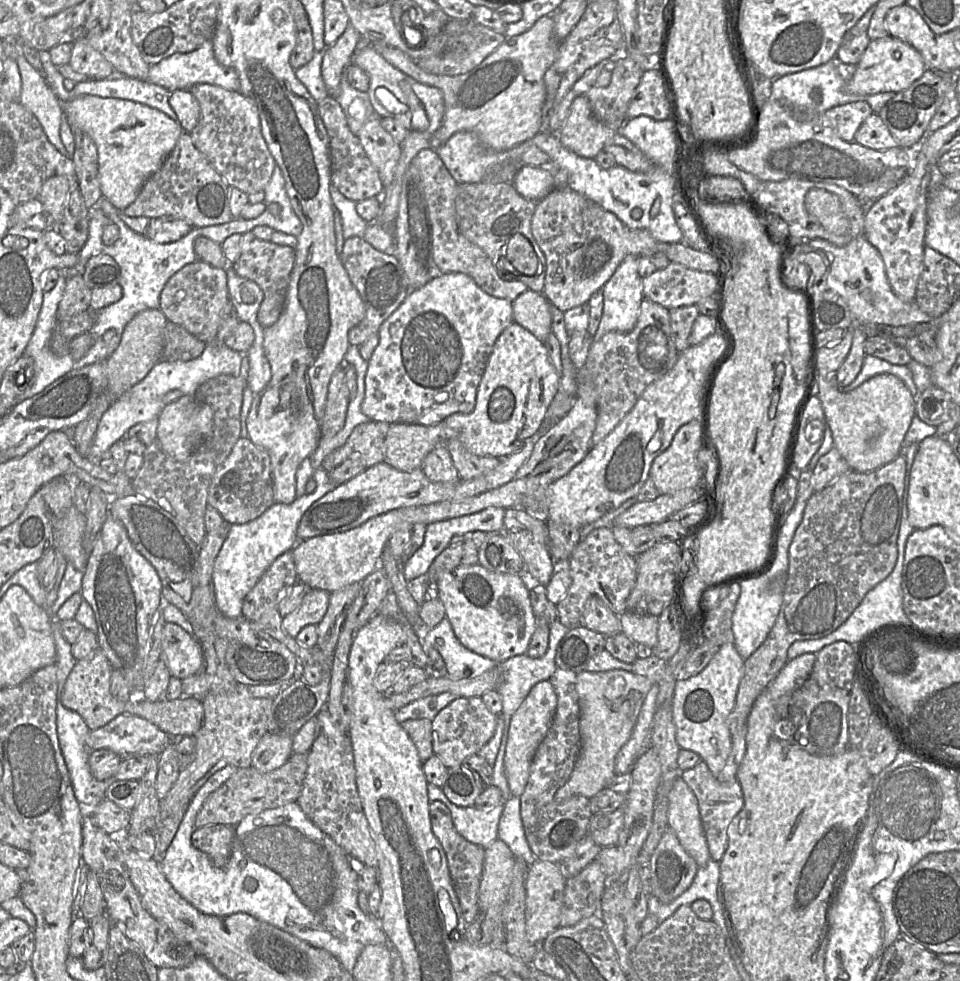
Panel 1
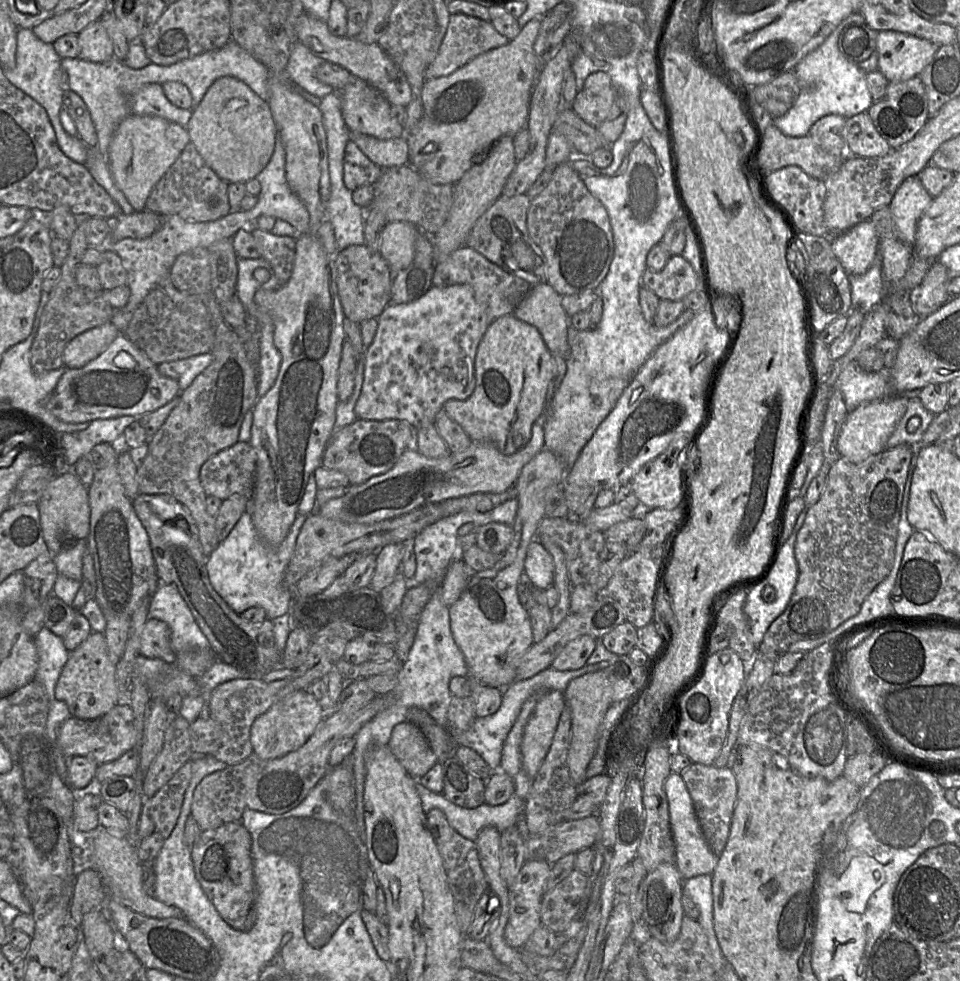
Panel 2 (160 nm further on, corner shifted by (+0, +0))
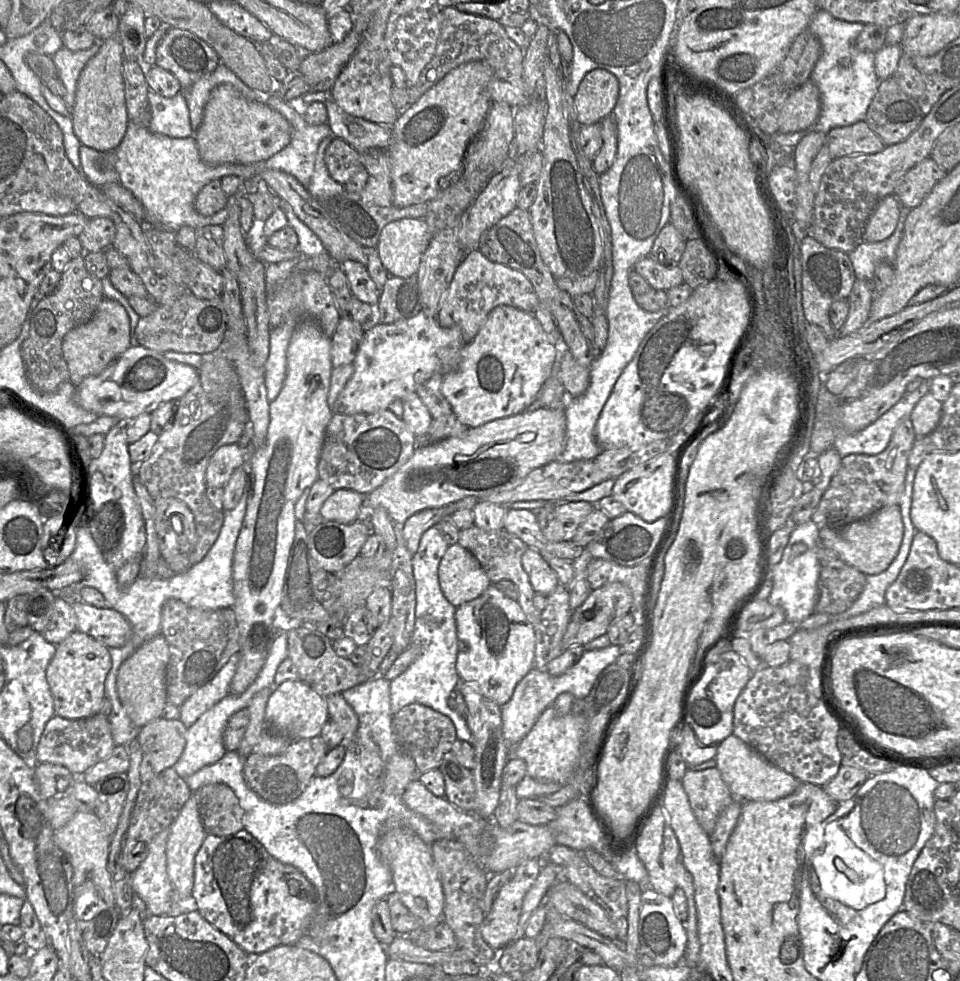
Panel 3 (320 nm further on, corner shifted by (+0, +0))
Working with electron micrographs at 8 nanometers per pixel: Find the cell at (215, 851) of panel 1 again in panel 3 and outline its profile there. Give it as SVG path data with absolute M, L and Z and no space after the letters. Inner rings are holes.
M246 829L231 836L206 836L195 857L192 897L201 915L248 954L261 954L279 945L295 945L308 930L319 904L318 892L304 874L271 856Z

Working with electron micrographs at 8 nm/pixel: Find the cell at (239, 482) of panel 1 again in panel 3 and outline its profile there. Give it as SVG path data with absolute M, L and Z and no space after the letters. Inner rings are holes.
M238 443L221 446L208 463L206 469L207 487L224 488L234 470L244 466L245 462L246 454Z

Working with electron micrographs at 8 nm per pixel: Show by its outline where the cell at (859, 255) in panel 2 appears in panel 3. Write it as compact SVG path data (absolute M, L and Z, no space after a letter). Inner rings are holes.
M894 195L881 199L863 231L863 242L878 242L890 237L897 227L901 204Z

